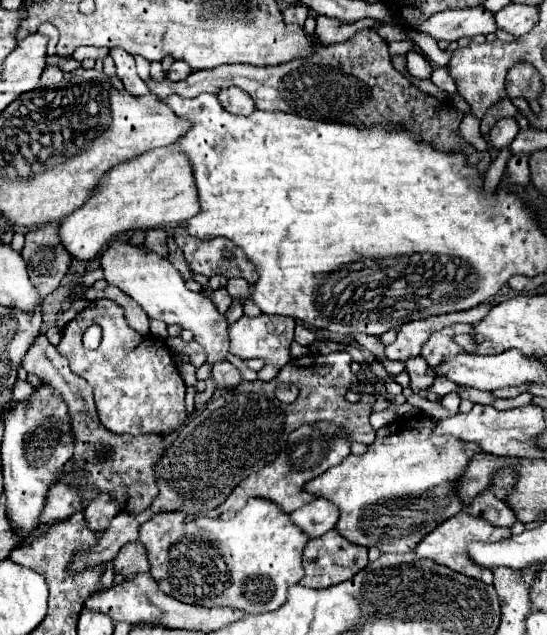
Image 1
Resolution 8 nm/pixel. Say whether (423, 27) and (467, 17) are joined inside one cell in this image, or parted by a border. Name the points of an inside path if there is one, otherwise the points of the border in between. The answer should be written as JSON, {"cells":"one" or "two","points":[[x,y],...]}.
{"cells":"one","points":[[446,19]]}

